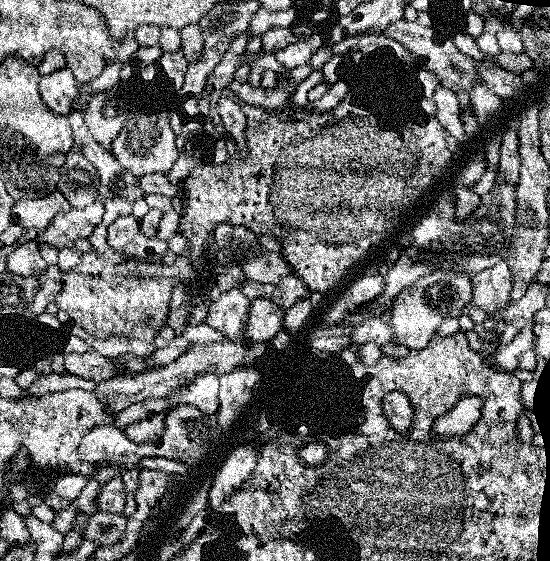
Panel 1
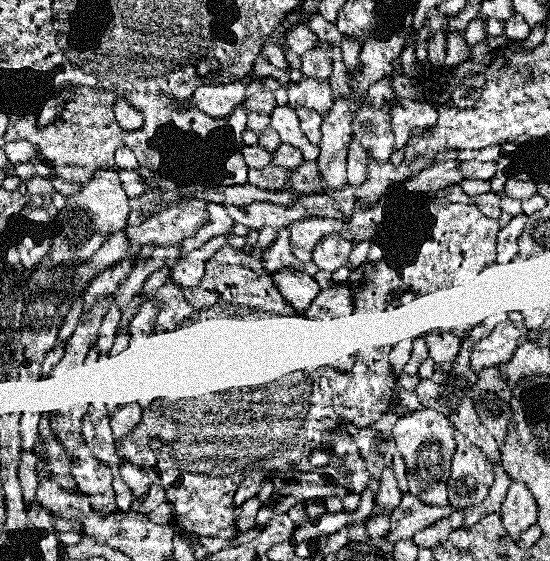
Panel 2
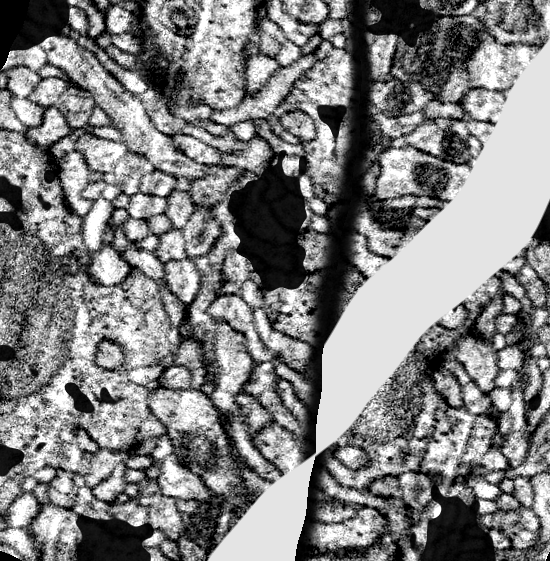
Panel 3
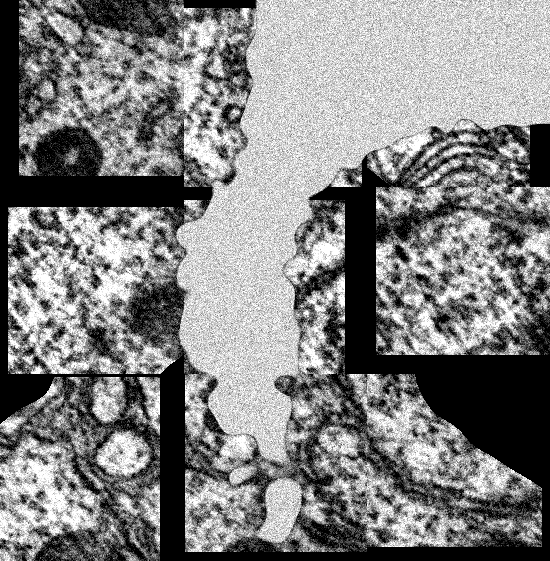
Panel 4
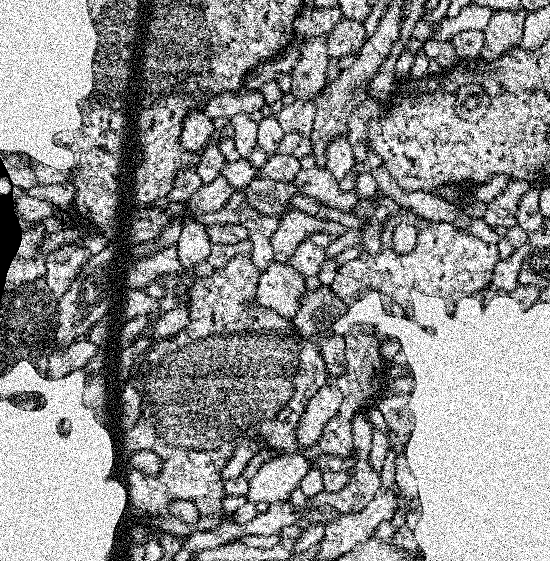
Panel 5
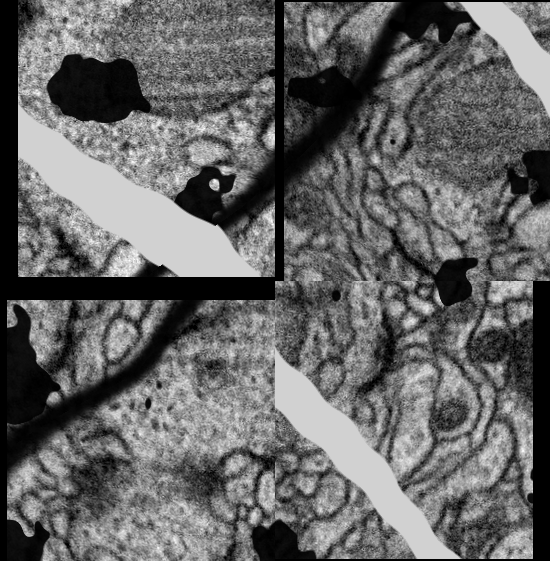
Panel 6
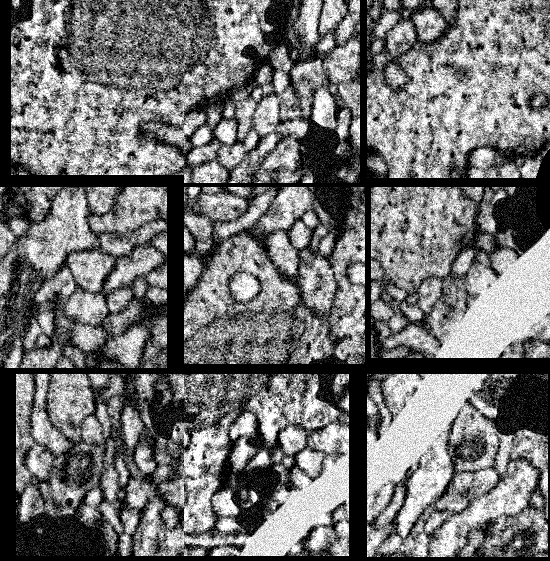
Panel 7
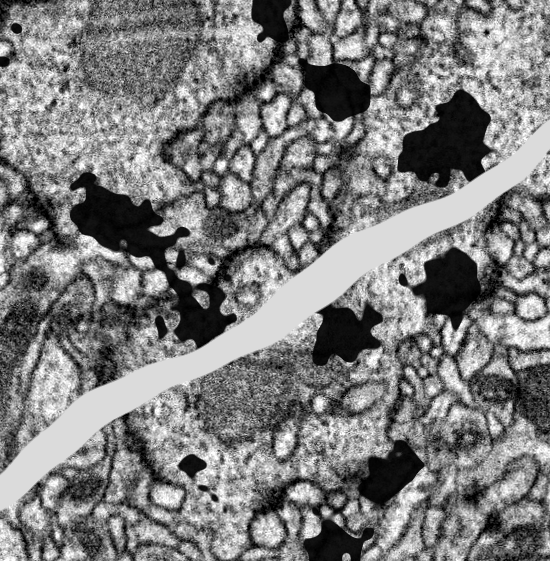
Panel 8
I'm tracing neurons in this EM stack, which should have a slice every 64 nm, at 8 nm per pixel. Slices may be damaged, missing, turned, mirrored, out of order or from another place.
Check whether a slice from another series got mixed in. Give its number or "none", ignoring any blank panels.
4

